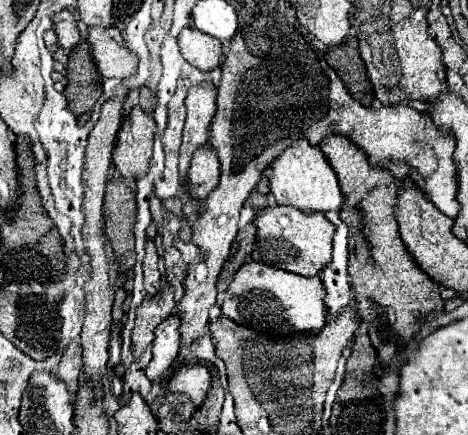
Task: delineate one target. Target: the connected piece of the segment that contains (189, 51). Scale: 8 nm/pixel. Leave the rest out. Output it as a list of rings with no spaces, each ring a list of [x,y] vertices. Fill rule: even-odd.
[[[186,28],[178,34],[178,46],[184,60],[202,72],[210,72],[212,68],[220,66],[222,42],[218,38],[206,36],[196,28]]]

